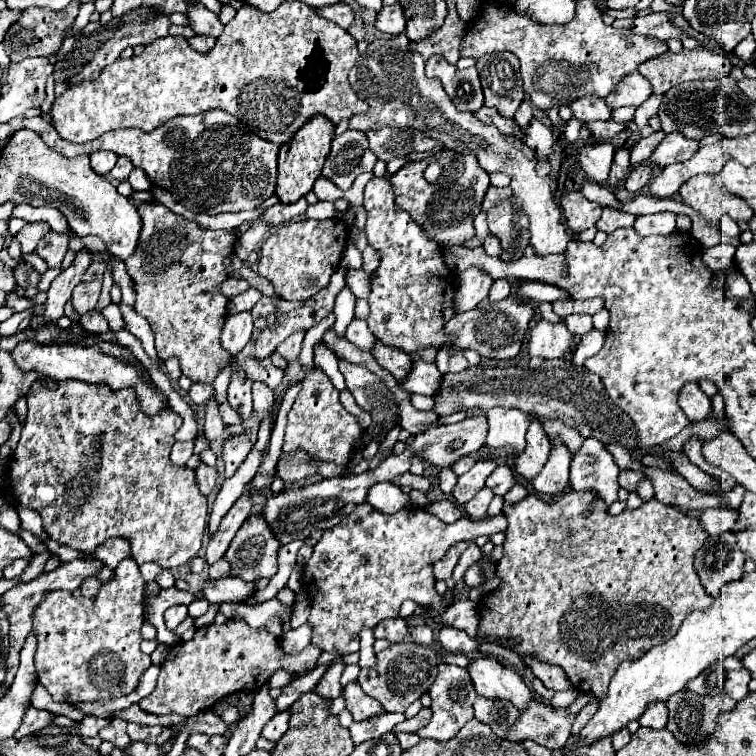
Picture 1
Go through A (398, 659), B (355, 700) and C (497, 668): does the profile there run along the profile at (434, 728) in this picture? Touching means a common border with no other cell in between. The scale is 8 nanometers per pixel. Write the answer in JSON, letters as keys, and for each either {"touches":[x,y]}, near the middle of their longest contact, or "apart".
{"A":{"touches":[434,678]},"B":"apart","C":{"touches":[472,681]}}

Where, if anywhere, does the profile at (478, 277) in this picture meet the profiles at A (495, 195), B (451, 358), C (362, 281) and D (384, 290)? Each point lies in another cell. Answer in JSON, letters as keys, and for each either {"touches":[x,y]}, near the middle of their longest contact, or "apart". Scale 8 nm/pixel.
{"A":"apart","B":"apart","C":"apart","D":{"touches":[454,293]}}

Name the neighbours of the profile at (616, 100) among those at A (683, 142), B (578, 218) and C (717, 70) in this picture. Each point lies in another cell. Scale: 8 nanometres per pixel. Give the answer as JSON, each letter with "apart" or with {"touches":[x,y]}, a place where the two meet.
{"A":"apart","B":"apart","C":{"touches":[647,80]}}

